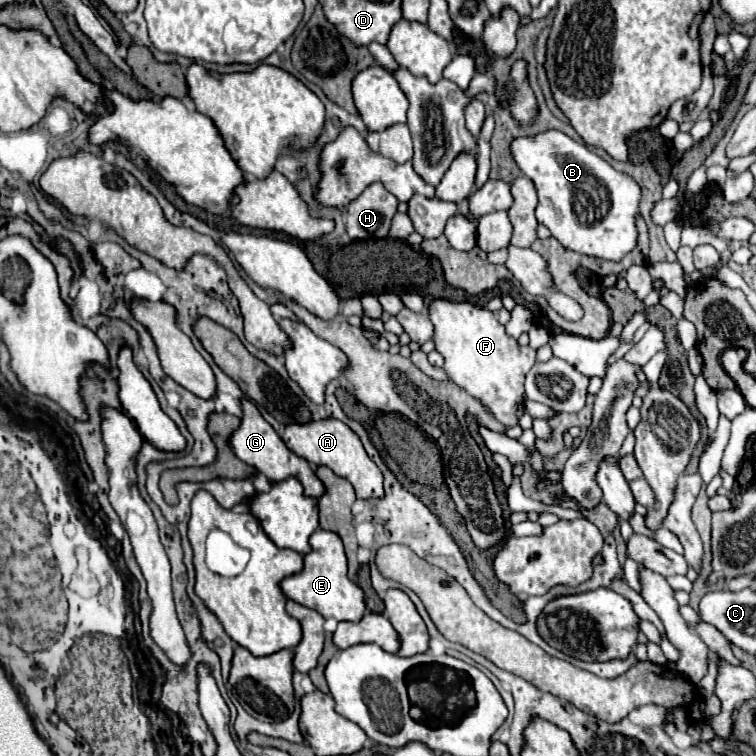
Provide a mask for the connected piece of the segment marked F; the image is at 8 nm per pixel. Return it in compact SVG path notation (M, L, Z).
M434 299L428 315L436 325L434 343L446 361L446 375L468 395L478 399L500 423L506 427L518 425L518 419L524 415L524 409L520 409L524 407L524 379L536 363L536 351L532 347L522 349L516 339L508 337L504 325L500 325L496 315L488 309Z

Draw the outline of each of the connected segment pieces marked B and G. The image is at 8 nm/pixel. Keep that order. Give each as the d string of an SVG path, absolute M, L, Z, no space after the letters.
M560 131L514 139L512 155L538 191L536 217L570 251L620 261L638 245L636 217L640 213L640 185L626 173L616 171L586 145L576 143Z
M242 399L242 423L240 427L234 431L234 435L230 437L230 447L234 449L234 453L248 463L250 467L254 467L258 473L264 473L270 481L284 481L288 477L296 477L302 485L304 485L304 493L308 493L310 497L322 497L324 495L324 483L316 477L314 469L308 467L308 461L304 461L302 457L298 457L296 453L292 453L286 443L282 441L282 437L274 431L274 427L262 417L262 413L258 411L258 407L250 401L250 399Z

